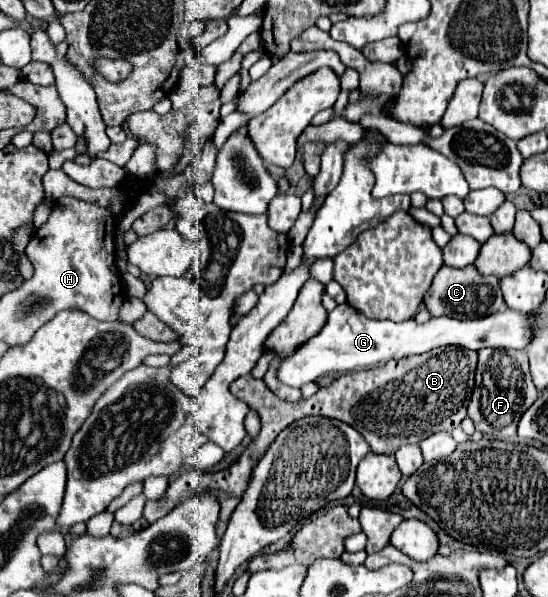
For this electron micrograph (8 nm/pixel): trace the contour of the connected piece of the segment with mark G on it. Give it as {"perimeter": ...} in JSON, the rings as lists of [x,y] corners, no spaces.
{"perimeter":[[[348,303],[338,305],[324,325],[324,329],[304,343],[294,355],[280,361],[278,377],[282,383],[292,387],[302,387],[328,373],[346,373],[352,369],[372,367],[378,363],[386,363],[390,359],[404,359],[410,355],[420,355],[432,351],[436,347],[466,347],[466,349],[482,349],[482,347],[506,347],[506,349],[524,349],[528,343],[528,319],[512,309],[502,309],[494,315],[482,319],[450,319],[450,317],[432,317],[428,323],[418,325],[414,319],[394,323],[394,321],[374,321],[366,319],[362,313],[354,311]]]}

